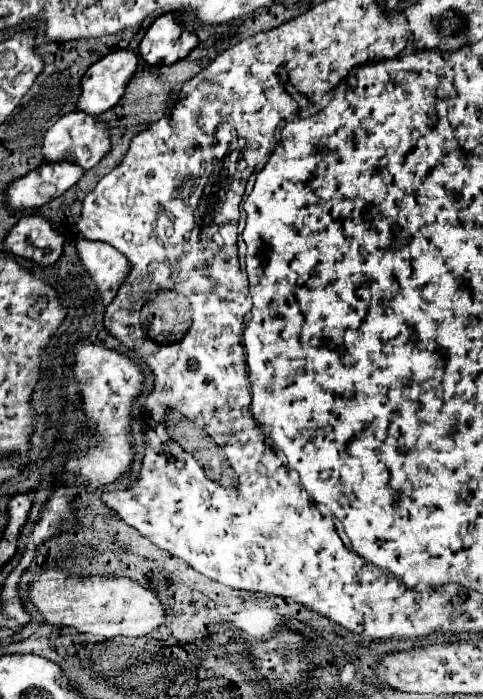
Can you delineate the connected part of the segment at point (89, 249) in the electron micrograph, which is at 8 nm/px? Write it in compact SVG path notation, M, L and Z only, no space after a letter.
M84 238L76 242L76 248L84 268L90 272L96 288L100 290L102 302L108 306L130 274L130 262L126 262L126 256L106 242L92 242Z

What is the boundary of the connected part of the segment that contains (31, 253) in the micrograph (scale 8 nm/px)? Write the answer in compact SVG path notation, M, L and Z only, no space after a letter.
M38 214L24 216L4 240L8 252L34 260L42 266L50 266L60 258L62 244L64 234L54 232L54 224Z

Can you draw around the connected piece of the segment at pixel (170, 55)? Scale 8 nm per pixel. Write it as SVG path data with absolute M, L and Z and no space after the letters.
M178 12L160 16L148 28L144 40L140 42L140 56L148 64L174 64L186 58L198 46L198 36L184 30L178 16Z

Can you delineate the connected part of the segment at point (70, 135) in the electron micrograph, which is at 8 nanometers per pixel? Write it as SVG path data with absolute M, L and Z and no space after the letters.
M72 112L62 116L46 134L42 154L46 162L74 162L84 170L94 168L110 152L110 126L94 116L84 116L84 112Z

